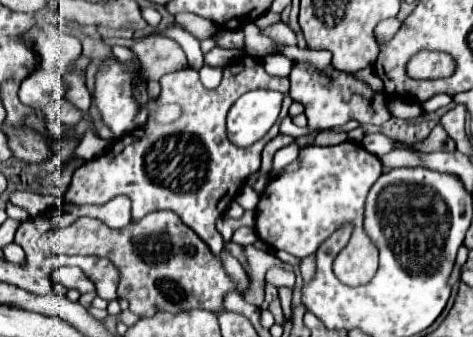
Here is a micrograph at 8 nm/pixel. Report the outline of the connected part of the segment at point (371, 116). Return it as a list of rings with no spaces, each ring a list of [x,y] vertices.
[[[297,61],[293,63],[291,69],[291,89],[289,95],[293,101],[303,103],[305,107],[305,115],[309,119],[309,127],[300,128],[292,122],[292,118],[285,117],[280,124],[280,133],[290,135],[295,139],[311,133],[311,131],[319,131],[319,129],[329,129],[329,127],[341,127],[349,121],[357,121],[359,125],[383,125],[387,119],[391,119],[391,111],[387,109],[389,97],[383,91],[373,91],[369,83],[357,79],[353,73],[345,73],[345,71],[337,71],[333,65],[325,67],[325,69],[317,69],[311,63],[305,61]]]

